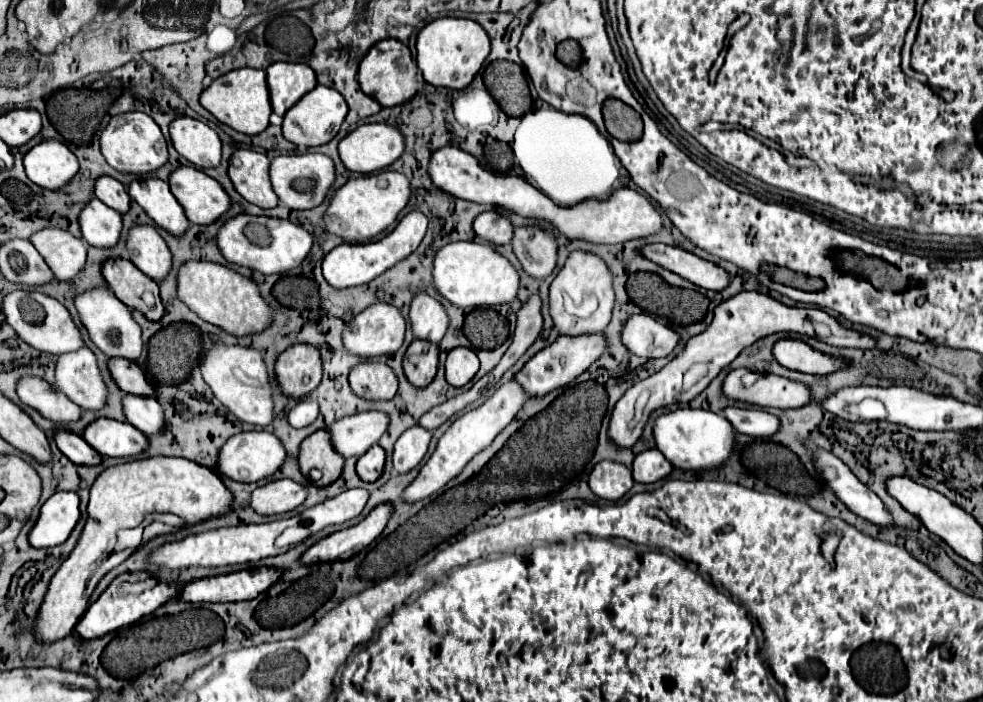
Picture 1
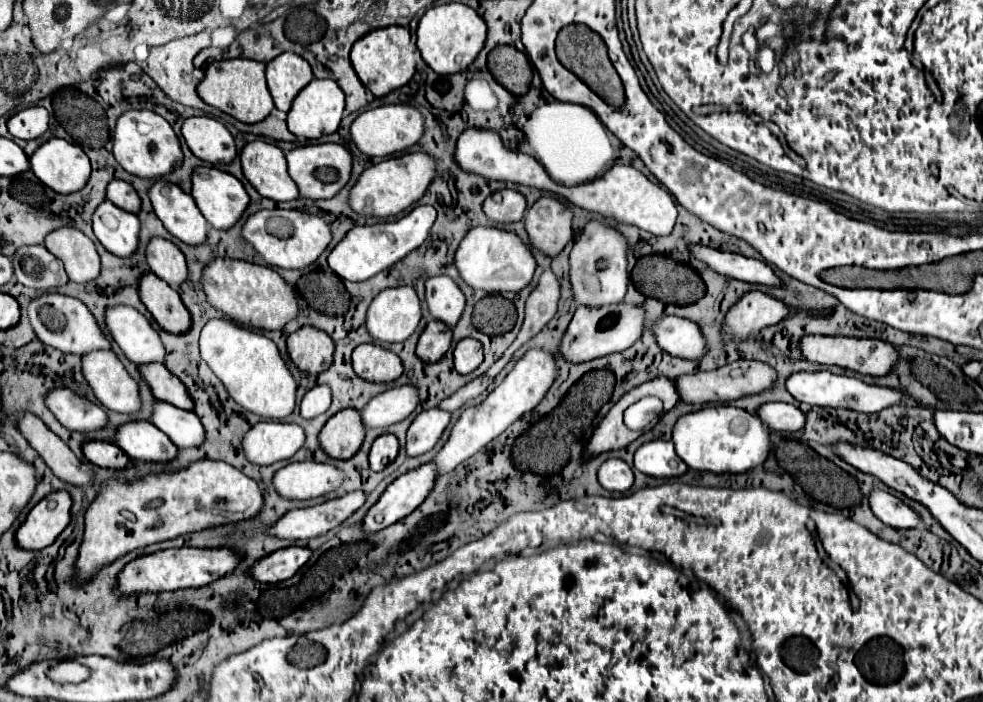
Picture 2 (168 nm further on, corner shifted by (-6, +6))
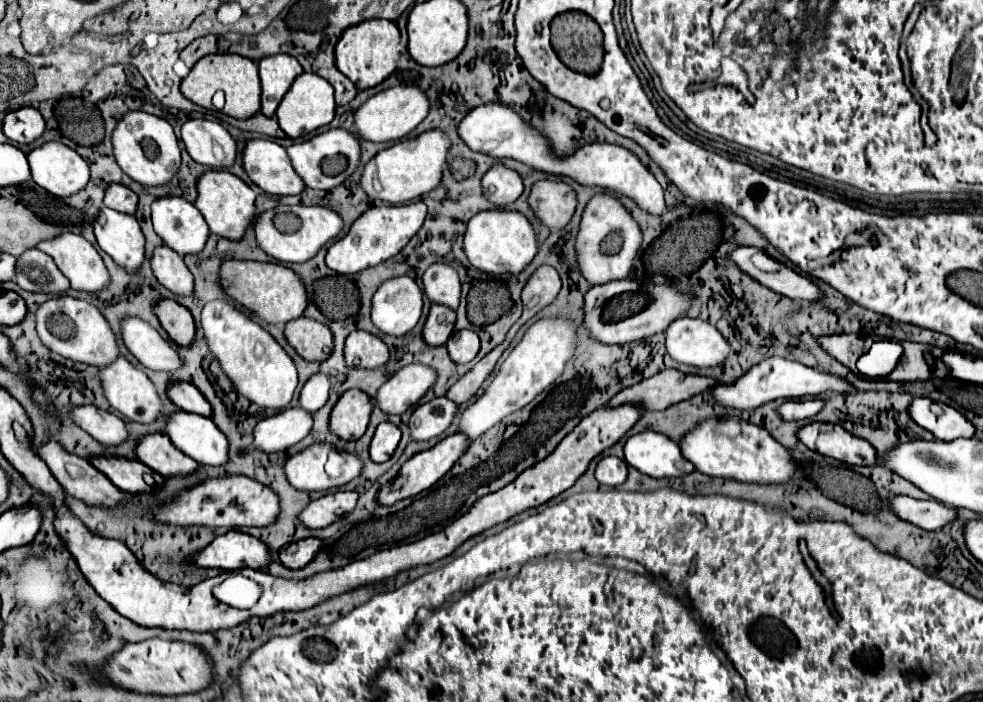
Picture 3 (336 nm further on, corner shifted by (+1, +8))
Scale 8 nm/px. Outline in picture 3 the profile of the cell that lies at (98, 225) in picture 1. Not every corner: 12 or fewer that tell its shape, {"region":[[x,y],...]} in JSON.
{"region":[[102,207],[94,223],[100,249],[130,273],[144,261],[134,215]]}

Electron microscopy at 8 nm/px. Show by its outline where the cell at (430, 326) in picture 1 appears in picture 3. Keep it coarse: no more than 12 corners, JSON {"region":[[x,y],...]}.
{"region":[[452,267],[426,269],[424,293],[432,303],[458,309],[460,279]]}

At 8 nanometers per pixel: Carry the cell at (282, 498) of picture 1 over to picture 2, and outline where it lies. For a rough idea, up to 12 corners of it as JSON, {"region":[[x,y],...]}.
{"region":[[289,463],[273,477],[279,495],[313,499],[335,491],[331,463]]}

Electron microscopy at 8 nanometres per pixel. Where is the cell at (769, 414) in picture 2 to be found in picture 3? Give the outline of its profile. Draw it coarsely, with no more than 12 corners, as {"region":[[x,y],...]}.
{"region":[[820,399],[786,401],[778,407],[784,421],[802,421],[822,409]]}

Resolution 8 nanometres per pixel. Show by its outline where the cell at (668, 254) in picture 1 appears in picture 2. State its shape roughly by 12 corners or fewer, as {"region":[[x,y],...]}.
{"region":[[691,245],[713,271],[769,287],[781,287],[775,271],[741,253]]}

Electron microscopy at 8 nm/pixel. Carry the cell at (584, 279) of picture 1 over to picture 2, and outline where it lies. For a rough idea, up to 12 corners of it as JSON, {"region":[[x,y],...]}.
{"region":[[589,221],[571,251],[579,305],[623,301],[627,239]]}

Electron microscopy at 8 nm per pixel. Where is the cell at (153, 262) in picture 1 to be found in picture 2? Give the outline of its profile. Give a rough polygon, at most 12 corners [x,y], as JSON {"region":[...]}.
{"region":[[151,239],[147,263],[171,287],[187,279],[185,255],[167,239]]}

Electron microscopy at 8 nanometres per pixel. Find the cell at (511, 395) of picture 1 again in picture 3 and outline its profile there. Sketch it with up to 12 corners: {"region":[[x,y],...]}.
{"region":[[536,321],[462,411],[474,441],[562,375],[576,329]]}

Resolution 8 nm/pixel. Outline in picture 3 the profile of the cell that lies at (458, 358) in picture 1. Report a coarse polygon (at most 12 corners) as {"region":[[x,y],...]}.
{"region":[[468,329],[454,331],[448,347],[454,363],[466,365],[476,357],[480,339]]}

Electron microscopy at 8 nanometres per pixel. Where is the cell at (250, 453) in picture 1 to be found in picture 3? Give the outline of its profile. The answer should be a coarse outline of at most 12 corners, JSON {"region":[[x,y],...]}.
{"region":[[300,407],[258,421],[254,447],[286,451],[312,429]]}

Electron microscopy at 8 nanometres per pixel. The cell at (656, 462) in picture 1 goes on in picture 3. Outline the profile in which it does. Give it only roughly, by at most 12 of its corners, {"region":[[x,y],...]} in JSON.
{"region":[[644,431],[624,445],[628,465],[654,479],[694,471],[678,443]]}

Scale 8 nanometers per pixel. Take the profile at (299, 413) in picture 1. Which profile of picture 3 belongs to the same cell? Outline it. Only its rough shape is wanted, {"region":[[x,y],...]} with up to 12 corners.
{"region":[[312,375],[300,391],[300,407],[318,411],[328,401],[330,383]]}

